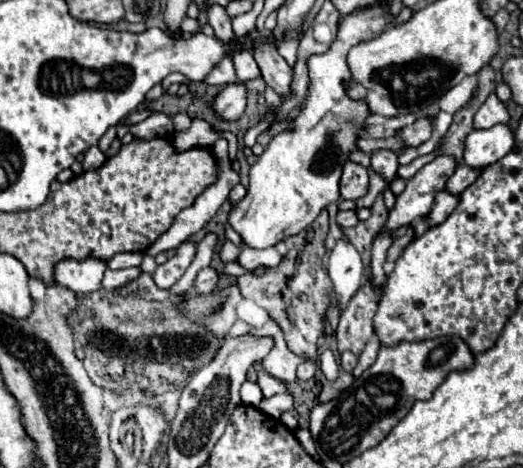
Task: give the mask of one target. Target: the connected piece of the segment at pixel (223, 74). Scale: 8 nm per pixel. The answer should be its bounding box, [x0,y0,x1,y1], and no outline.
[204,58,238,86]

